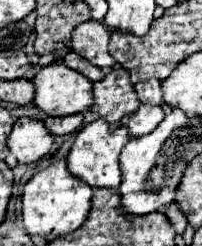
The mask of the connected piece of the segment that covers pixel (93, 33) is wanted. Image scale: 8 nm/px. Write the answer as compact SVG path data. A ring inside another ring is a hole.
M85 21L73 29L71 47L83 59L99 69L111 69L115 65L113 57L107 51L109 45L109 29L105 29L99 21Z

